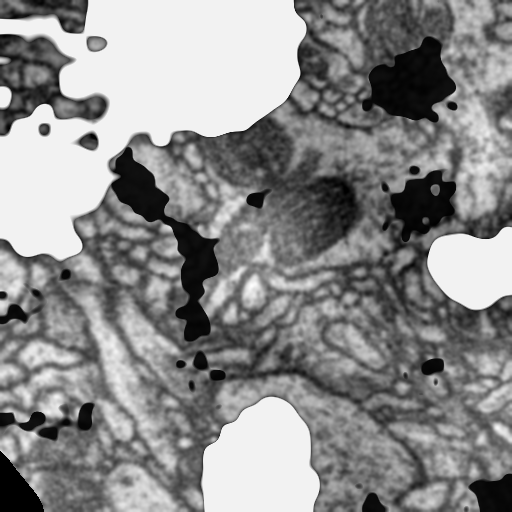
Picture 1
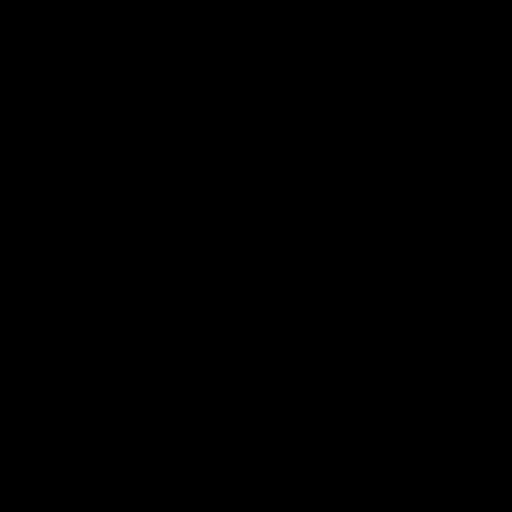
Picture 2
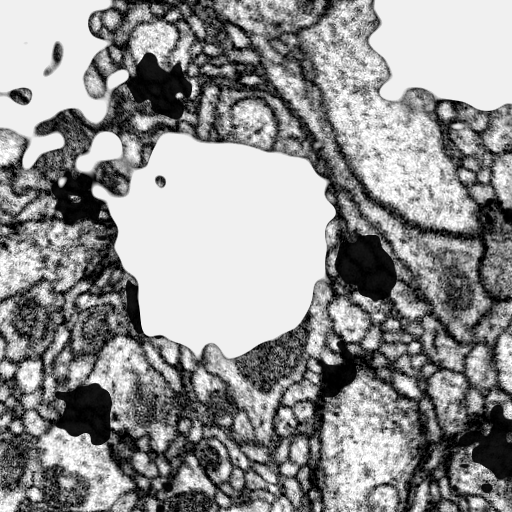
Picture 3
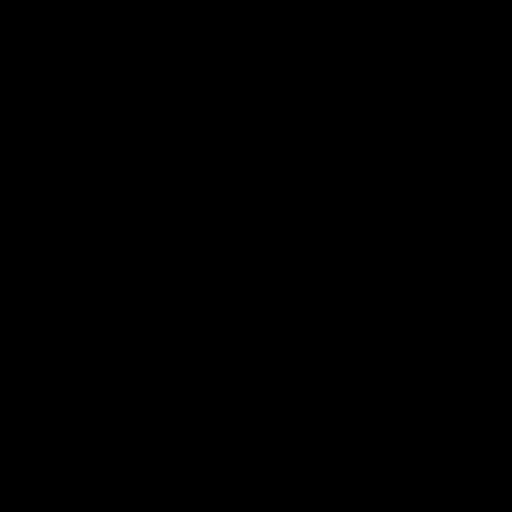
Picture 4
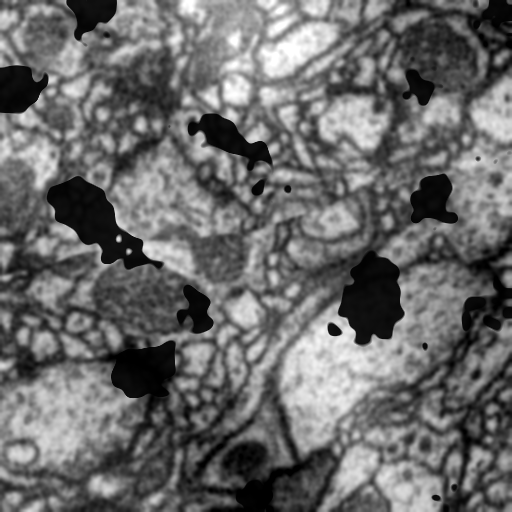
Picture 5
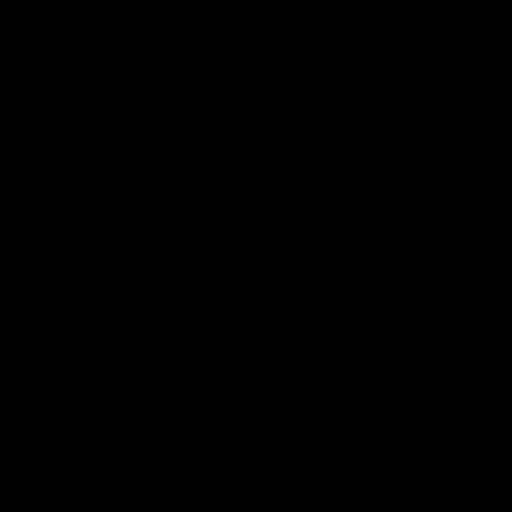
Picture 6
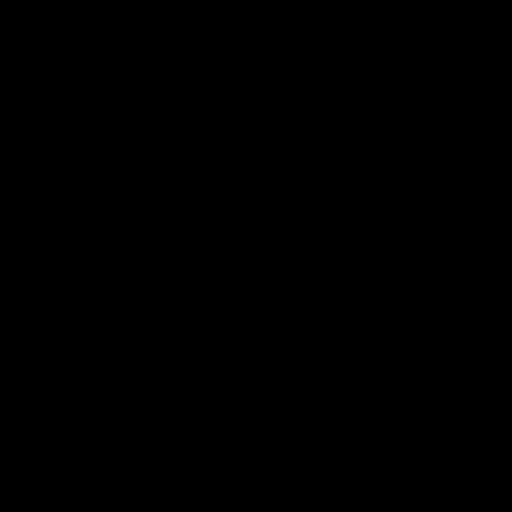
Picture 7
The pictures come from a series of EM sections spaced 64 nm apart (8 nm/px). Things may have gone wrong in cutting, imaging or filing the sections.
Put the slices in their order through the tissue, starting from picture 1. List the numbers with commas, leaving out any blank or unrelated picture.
1, 3, 5

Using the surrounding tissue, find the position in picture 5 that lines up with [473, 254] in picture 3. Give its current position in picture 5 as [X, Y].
[291, 457]

